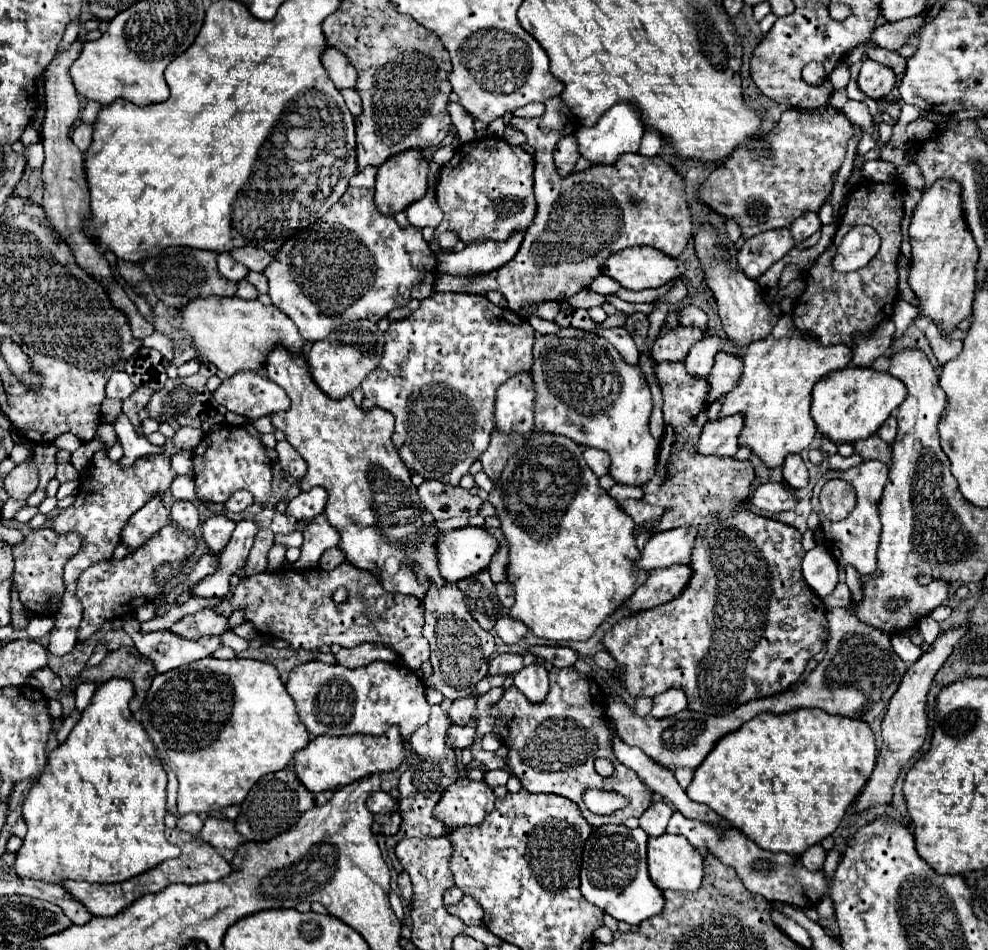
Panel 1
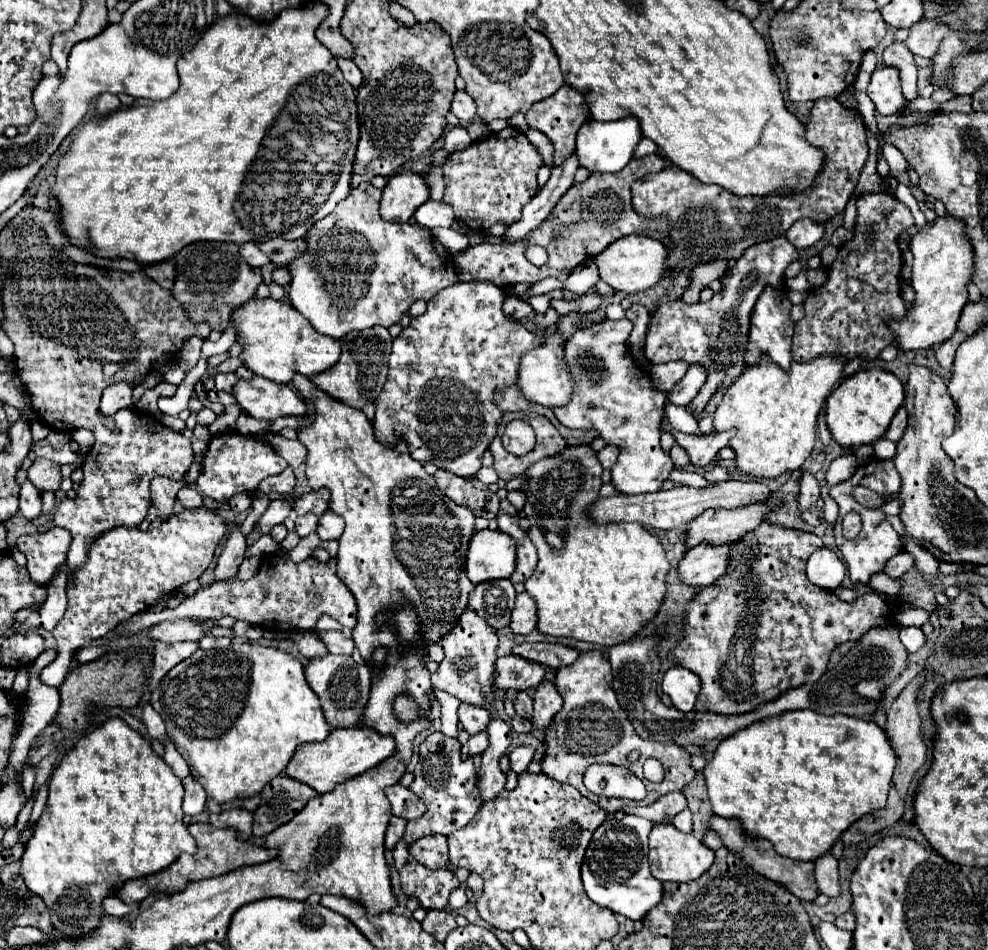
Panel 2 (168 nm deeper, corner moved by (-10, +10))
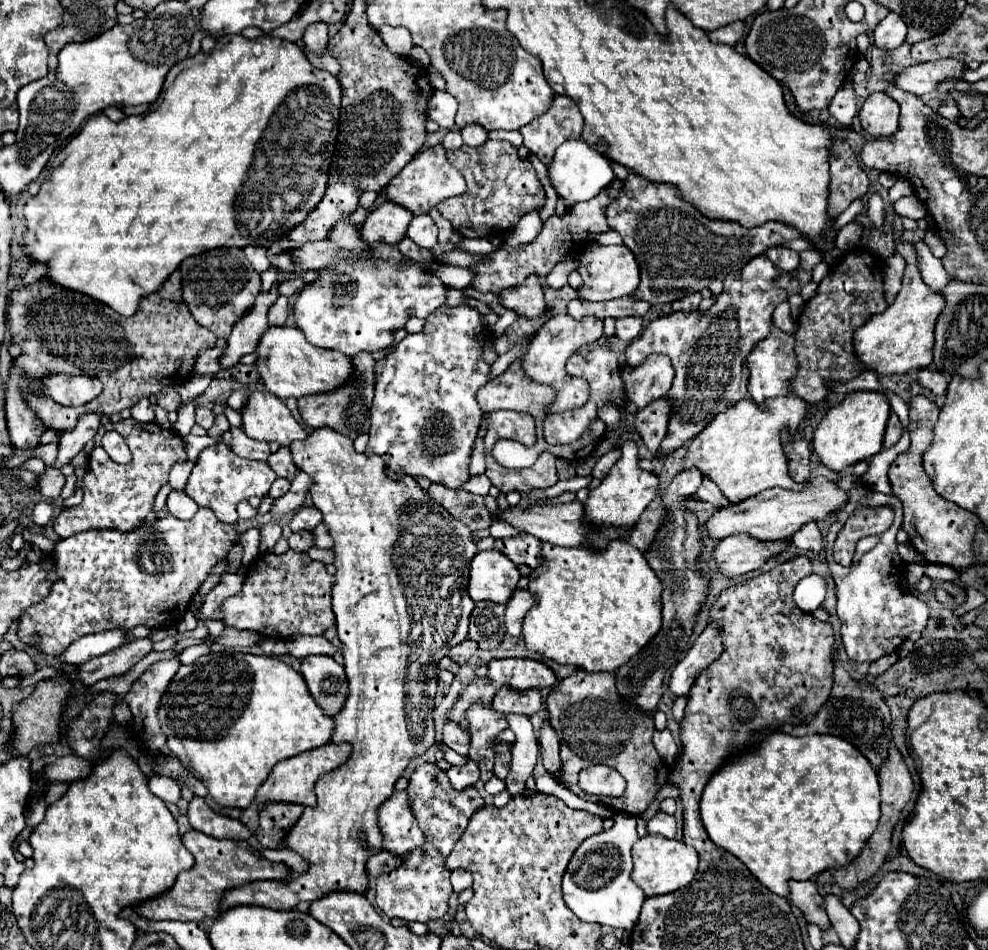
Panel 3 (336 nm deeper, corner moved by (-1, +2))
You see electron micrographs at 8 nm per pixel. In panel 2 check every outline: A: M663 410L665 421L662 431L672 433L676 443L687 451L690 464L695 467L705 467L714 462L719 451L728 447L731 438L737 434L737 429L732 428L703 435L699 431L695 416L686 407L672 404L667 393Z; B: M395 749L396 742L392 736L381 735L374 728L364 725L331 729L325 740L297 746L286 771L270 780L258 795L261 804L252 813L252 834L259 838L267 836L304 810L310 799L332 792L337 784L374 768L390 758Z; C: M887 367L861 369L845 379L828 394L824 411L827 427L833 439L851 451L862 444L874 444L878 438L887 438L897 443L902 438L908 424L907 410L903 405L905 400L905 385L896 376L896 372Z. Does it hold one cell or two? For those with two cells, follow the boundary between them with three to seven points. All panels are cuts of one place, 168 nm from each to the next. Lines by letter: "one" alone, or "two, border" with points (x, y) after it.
A: two, border (665, 419), (672, 427), (681, 432), (702, 435)
B: two, border (286, 771), (288, 775), (303, 781), (318, 794)
C: two, border (902, 405), (890, 419), (884, 431), (884, 436)

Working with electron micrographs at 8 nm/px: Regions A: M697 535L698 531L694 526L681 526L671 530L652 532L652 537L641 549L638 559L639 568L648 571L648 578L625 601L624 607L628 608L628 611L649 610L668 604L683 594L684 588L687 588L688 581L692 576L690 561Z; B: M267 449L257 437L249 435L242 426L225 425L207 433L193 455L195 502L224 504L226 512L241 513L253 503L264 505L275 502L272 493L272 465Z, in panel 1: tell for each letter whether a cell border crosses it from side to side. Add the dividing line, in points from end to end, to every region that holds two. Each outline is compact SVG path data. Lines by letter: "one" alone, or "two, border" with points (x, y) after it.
A: two, border (689, 565), (686, 563), (675, 563), (648, 571)
B: two, border (255, 502), (246, 489), (239, 489), (224, 503)

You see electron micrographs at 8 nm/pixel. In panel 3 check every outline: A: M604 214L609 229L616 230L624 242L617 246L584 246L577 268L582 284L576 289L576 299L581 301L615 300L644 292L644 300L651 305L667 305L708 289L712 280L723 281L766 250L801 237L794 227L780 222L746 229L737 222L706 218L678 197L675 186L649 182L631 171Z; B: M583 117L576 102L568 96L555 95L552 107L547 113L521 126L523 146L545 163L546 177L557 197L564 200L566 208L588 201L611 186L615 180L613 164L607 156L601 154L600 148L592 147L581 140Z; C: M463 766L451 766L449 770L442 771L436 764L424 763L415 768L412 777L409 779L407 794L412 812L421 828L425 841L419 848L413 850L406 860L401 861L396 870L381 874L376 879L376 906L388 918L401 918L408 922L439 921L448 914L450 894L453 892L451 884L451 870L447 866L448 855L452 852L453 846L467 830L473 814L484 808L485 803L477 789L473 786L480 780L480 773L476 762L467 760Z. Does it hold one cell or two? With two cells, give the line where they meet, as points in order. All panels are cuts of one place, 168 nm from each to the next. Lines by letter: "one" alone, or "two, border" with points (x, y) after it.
A: two, border (623, 245), (631, 251), (632, 257), (638, 266), (639, 281), (635, 287), (636, 291)
B: two, border (580, 139), (572, 138), (563, 141), (555, 149), (547, 167)
C: two, border (447, 772), (449, 783), (458, 791), (472, 787)

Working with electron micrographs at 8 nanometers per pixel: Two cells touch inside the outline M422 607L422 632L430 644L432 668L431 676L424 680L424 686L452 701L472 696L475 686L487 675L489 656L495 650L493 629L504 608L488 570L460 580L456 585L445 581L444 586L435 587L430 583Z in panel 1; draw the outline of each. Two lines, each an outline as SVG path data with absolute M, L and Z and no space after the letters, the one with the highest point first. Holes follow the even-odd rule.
M488 570L467 577L456 584L463 594L468 612L486 631L493 631L504 606L496 595L496 588Z
M445 581L444 586L428 585L424 600L423 634L430 644L431 676L424 686L455 701L472 696L475 686L487 675L489 656L495 650L493 631L486 631L468 612L463 594L455 584Z

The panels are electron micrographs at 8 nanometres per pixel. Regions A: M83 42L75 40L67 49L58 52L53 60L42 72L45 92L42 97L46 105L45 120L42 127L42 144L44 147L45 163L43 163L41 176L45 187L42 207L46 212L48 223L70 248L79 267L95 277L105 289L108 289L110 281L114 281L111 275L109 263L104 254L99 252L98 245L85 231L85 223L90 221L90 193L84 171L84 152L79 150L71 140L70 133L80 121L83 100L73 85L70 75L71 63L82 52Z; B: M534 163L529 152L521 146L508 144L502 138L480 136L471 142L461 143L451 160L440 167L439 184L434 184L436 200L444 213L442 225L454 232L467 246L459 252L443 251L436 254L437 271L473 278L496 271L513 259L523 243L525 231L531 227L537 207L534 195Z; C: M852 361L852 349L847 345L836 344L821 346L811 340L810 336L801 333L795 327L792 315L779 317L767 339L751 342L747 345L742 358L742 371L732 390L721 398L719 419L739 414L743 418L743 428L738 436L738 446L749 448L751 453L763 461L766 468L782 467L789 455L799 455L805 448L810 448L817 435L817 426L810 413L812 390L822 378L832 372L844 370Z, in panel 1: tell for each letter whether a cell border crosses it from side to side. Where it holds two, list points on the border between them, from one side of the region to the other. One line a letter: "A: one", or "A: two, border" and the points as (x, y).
A: one
B: two, border (524, 231), (516, 230), (507, 239), (499, 240), (480, 236), (466, 244)
C: one

